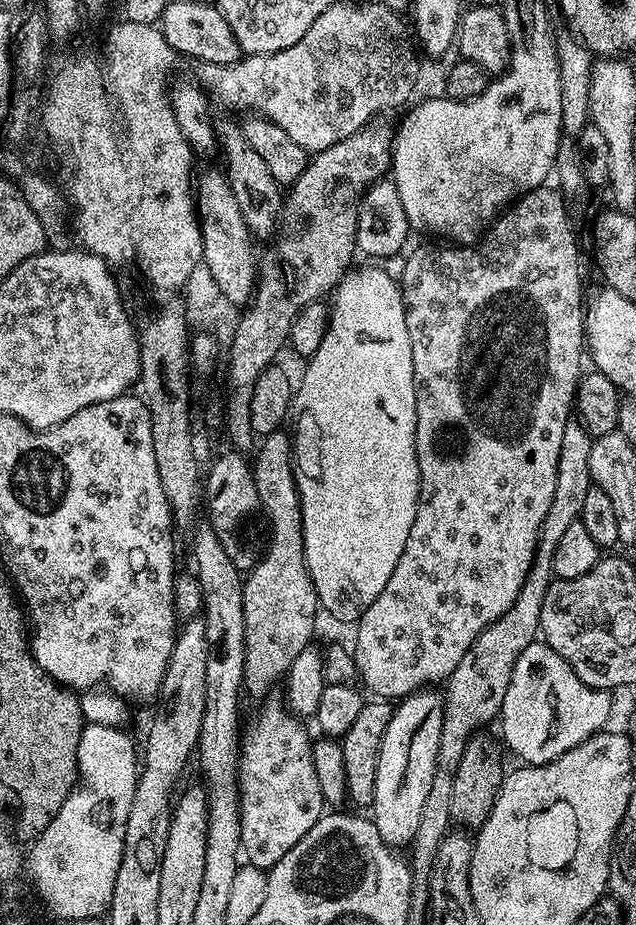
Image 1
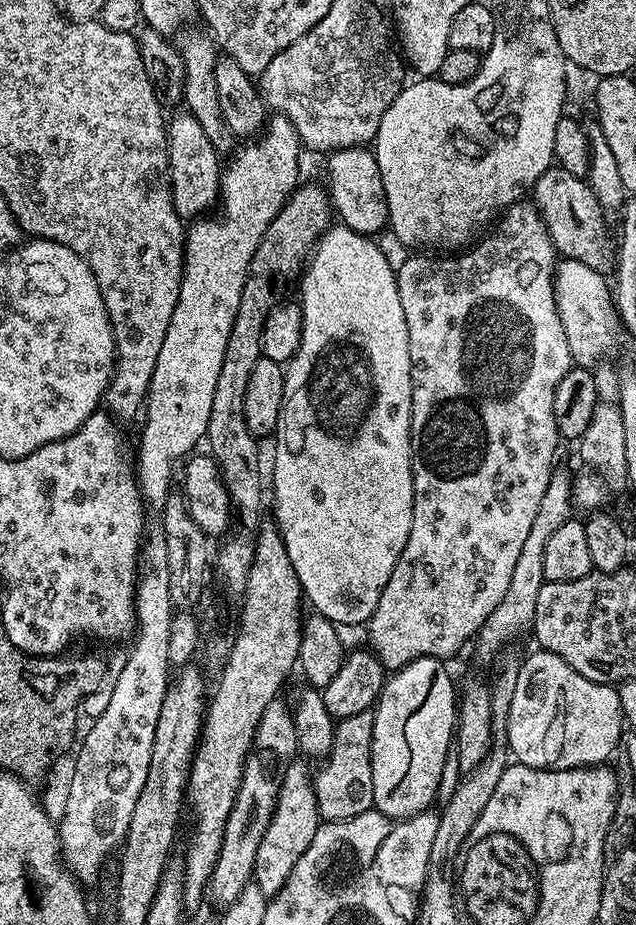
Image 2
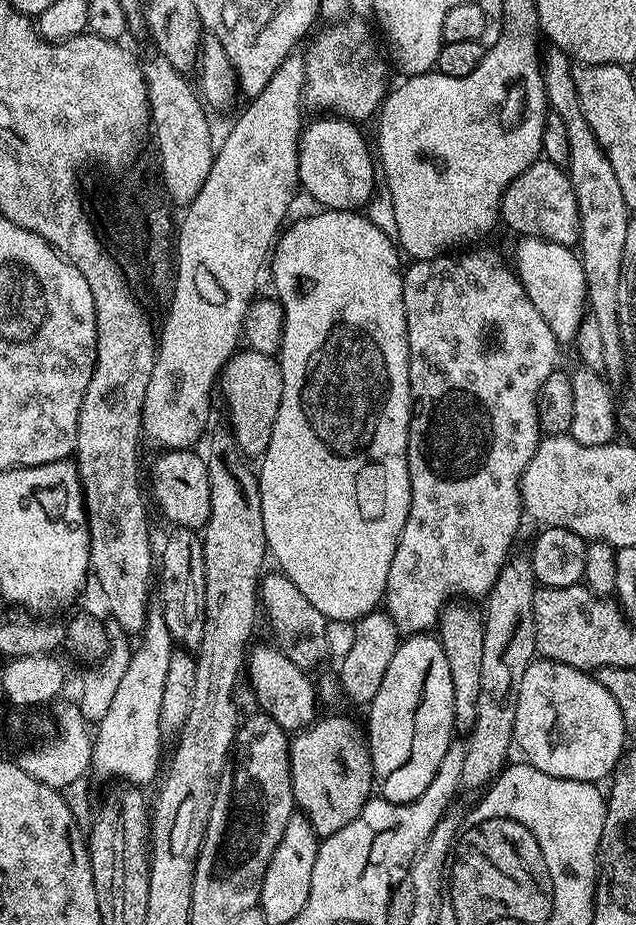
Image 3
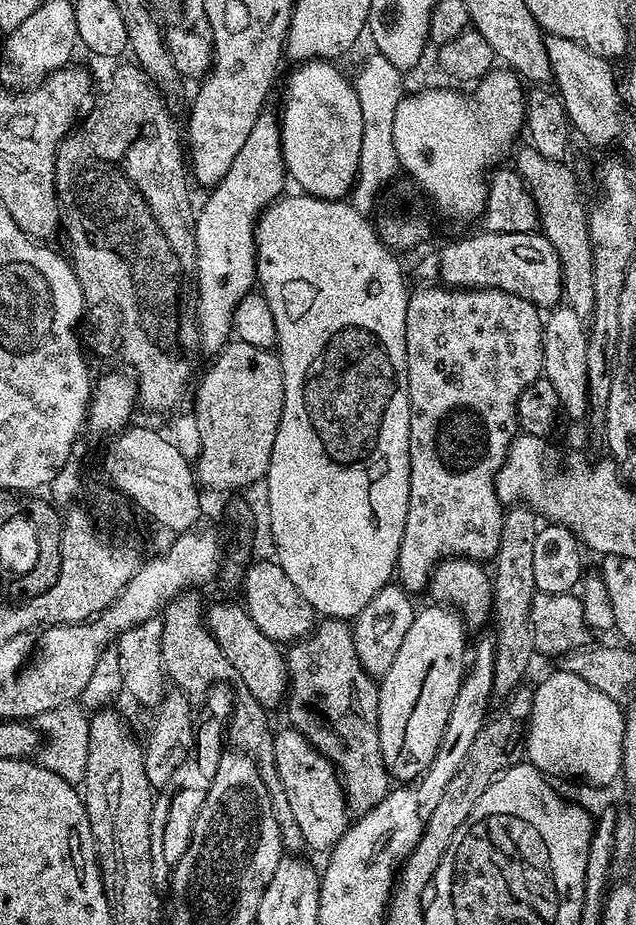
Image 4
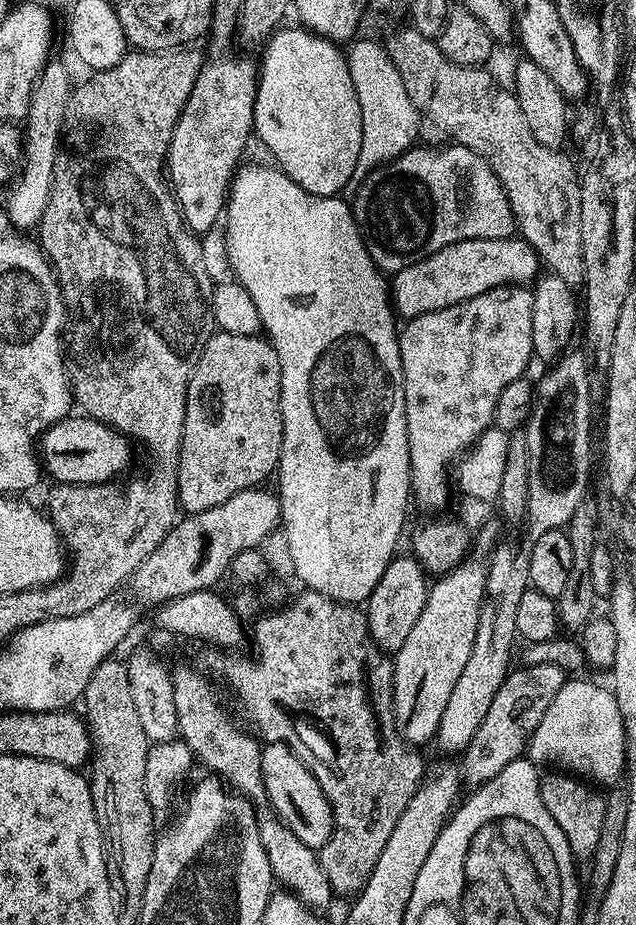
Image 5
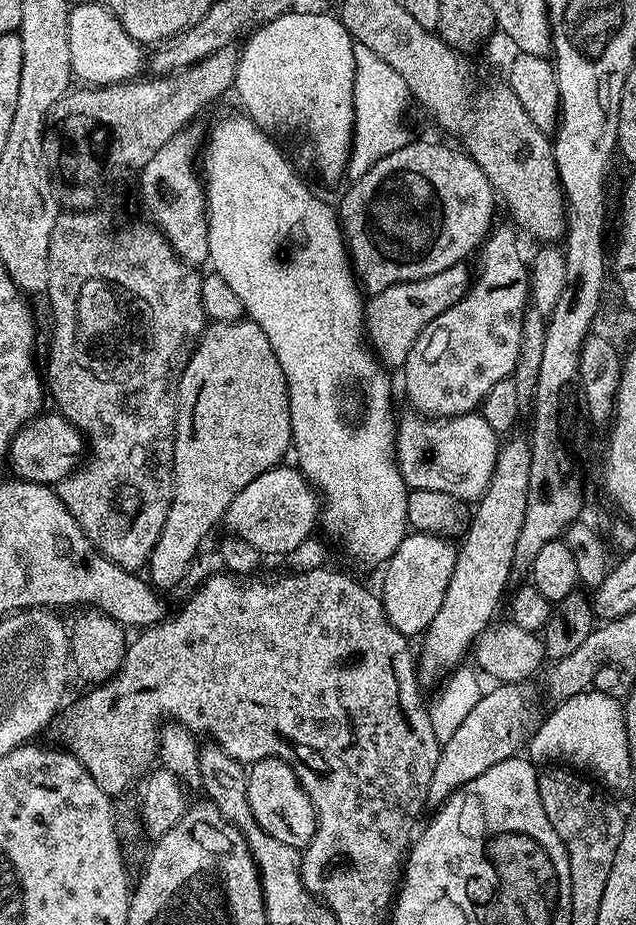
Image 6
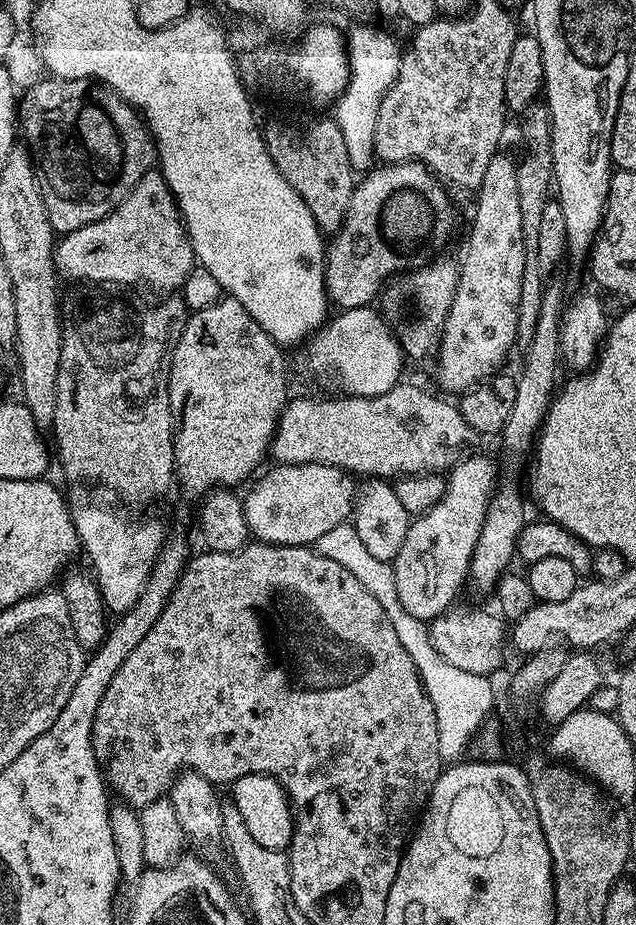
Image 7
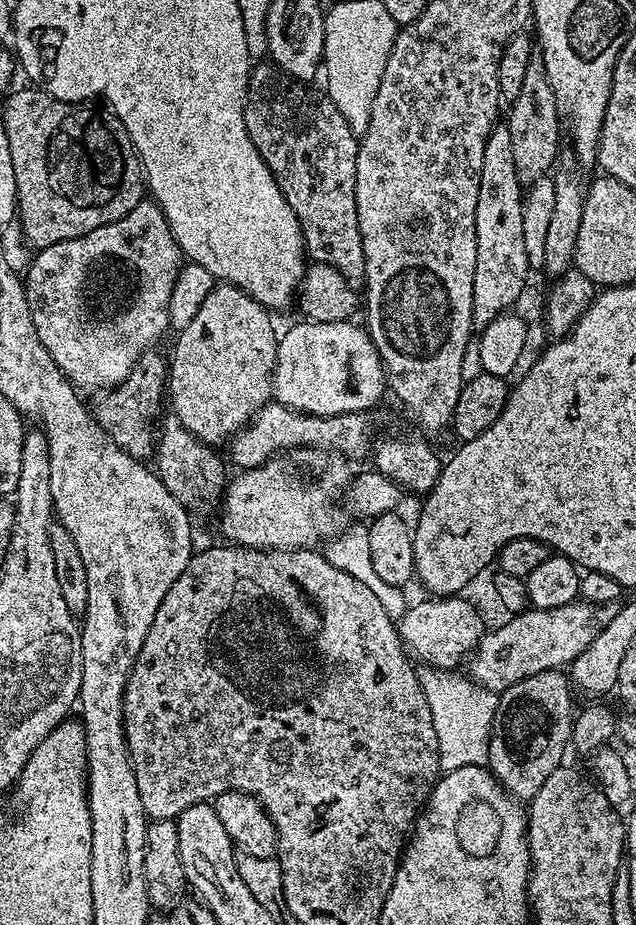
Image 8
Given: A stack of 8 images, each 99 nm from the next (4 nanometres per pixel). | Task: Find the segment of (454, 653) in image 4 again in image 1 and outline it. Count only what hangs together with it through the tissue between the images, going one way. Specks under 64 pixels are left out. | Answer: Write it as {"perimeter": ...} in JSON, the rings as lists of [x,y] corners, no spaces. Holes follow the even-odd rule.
{"perimeter":[[[429,686],[403,697],[393,707],[386,734],[382,734],[370,819],[382,842],[392,850],[400,850],[403,844],[404,847],[411,845],[414,834],[418,834],[418,821],[422,819],[422,809],[434,782],[444,713],[443,695],[436,691],[435,687]]]}

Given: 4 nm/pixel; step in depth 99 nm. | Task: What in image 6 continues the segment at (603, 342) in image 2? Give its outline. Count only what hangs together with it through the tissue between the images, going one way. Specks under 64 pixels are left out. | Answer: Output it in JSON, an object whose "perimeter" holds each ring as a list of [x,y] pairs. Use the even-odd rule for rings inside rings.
{"perimeter":[[[461,262],[454,266],[446,266],[446,270],[438,270],[438,274],[430,274],[421,280],[398,282],[394,286],[386,286],[386,290],[375,293],[367,301],[364,309],[364,327],[367,339],[374,349],[375,355],[389,369],[403,369],[410,346],[418,338],[418,334],[438,314],[450,310],[454,302],[458,302],[468,293],[474,283],[473,269]]]}

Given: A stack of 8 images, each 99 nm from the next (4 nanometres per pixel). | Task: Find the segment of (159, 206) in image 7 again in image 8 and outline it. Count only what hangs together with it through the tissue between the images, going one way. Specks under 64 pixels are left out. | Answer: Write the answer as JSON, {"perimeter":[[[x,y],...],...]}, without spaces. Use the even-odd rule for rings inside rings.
{"perimeter":[[[145,198],[118,222],[98,226],[82,238],[72,236],[54,246],[43,245],[35,255],[24,280],[24,293],[42,346],[77,392],[104,394],[116,388],[170,325],[172,291],[182,271],[182,253],[164,211]]]}

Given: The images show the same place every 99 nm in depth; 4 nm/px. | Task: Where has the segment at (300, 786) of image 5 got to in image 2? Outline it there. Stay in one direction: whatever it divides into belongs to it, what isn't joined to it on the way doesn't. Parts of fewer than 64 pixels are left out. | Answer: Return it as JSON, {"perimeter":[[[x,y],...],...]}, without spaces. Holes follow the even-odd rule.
{"perimeter":[[[369,710],[337,723],[332,749],[321,763],[325,764],[317,772],[315,769],[312,781],[321,821],[349,820],[363,812],[373,811],[372,739],[375,717],[375,711]]]}

